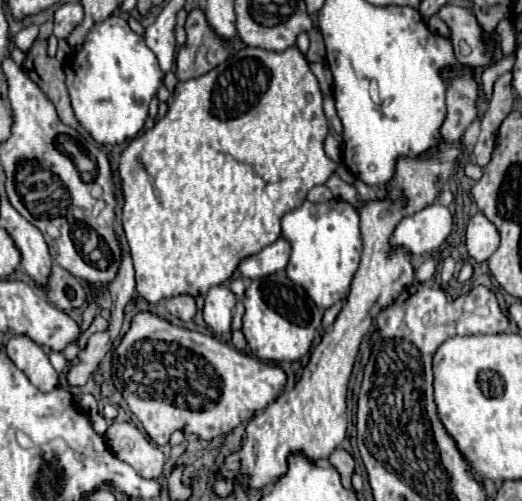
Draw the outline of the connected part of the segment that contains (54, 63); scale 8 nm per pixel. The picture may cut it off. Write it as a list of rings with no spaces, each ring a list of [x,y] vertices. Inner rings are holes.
[[[44,40],[34,42],[30,52],[26,54],[24,70],[40,86],[40,90],[54,102],[62,122],[68,126],[76,126],[78,122],[74,118],[70,98],[66,94],[62,62],[58,62],[56,58],[50,58],[46,54],[46,42]]]

